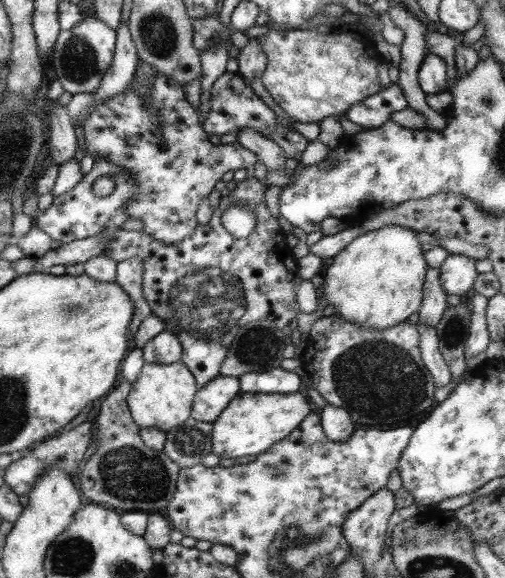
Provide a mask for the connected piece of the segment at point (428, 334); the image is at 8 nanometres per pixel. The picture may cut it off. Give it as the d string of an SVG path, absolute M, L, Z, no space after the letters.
M416 324L418 331L418 350L422 362L433 379L435 388L442 388L451 382L450 371L442 359L437 346L437 334L434 327Z

